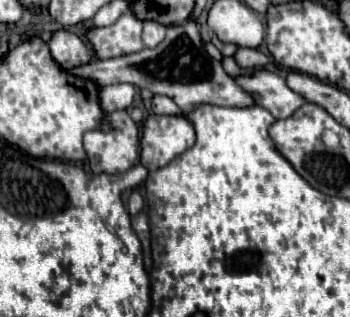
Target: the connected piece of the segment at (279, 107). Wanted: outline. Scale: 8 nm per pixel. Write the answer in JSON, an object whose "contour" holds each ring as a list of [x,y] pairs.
{"contour":[[[254,70],[252,74],[242,74],[234,80],[244,92],[248,92],[254,98],[258,106],[262,104],[262,108],[270,110],[274,118],[288,118],[304,104],[304,98],[292,92],[286,86],[284,78],[280,78],[274,72]]]}

